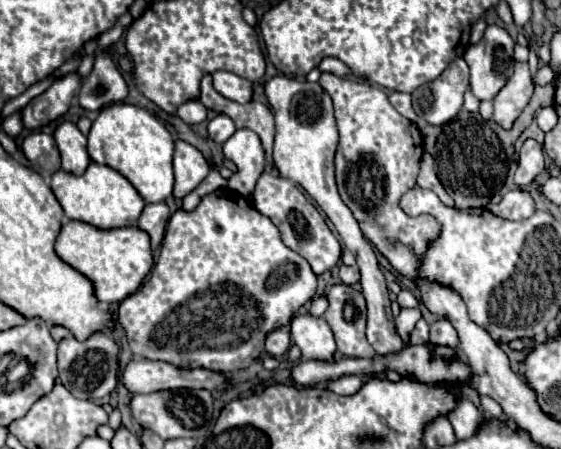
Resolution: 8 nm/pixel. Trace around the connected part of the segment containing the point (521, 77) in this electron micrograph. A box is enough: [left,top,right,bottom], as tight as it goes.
[494,63,534,129]

